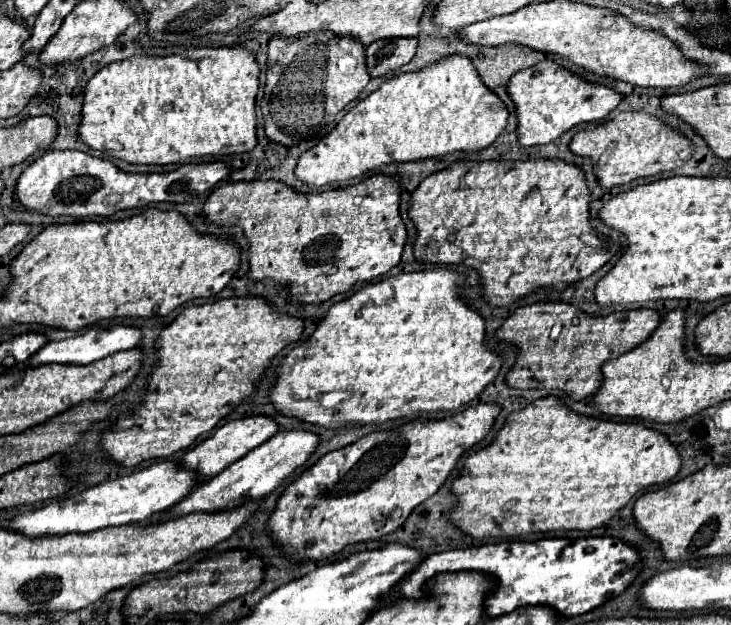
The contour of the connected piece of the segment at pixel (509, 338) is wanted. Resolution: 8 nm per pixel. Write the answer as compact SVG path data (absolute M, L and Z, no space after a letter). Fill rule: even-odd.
M540 302L540 304L532 304L532 306L520 306L514 310L512 316L506 318L506 322L496 330L496 338L500 342L508 342L512 346L516 346L520 352L516 356L514 366L510 368L510 372L506 374L506 384L510 388L546 388L546 390L564 390L566 396L570 396L572 400L584 400L590 398L598 386L602 384L602 372L600 366L610 360L610 358L618 358L626 352L630 352L632 348L636 348L638 344L642 344L660 324L662 316L654 310L630 310L630 312L614 312L602 318L592 318L584 312L580 312L578 308L564 304L564 302ZM560 324L560 334L556 338L552 338L552 328Z

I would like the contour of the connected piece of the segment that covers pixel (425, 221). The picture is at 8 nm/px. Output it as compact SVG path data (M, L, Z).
M526 160L526 162L456 162L452 164L448 170L442 172L434 172L428 178L424 178L420 182L420 186L412 192L410 196L410 204L408 204L408 216L412 218L412 222L416 224L416 242L414 242L414 258L418 262L430 262L430 264L464 264L466 268L474 268L480 274L480 282L482 282L482 298L492 306L508 306L512 302L518 302L520 298L536 292L538 288L546 288L546 286L554 286L556 290L564 290L566 286L588 278L590 274L594 274L596 270L600 270L610 258L612 254L606 254L606 248L600 246L596 248L600 254L604 256L592 256L590 246L586 246L578 236L582 232L590 232L590 222L588 222L588 204L590 204L590 194L584 182L584 172L572 164L566 164L562 160Z

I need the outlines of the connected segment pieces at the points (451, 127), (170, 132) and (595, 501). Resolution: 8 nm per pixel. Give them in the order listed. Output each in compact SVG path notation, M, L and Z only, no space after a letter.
M448 56L448 60L440 60L440 64L432 64L430 68L386 80L376 92L358 102L328 136L318 140L314 148L306 150L298 158L294 174L308 186L326 186L368 174L384 164L418 162L450 152L478 152L488 148L500 136L500 132L506 128L506 120L508 110L504 108L502 100L494 92L488 92L488 88L482 84L474 72L474 64L470 64L466 56Z
M192 48L188 54L174 54L164 58L150 58L150 56L132 56L124 62L114 62L100 72L94 74L94 78L84 88L84 102L82 102L82 118L78 126L78 138L94 148L94 150L110 150L114 158L126 160L130 164L182 164L192 156L232 156L232 154L244 154L252 152L256 146L256 94L258 94L258 74L260 66L252 52L244 48Z
M548 396L530 402L520 412L508 414L492 444L466 458L462 474L452 484L458 504L450 512L450 520L464 534L474 538L516 538L532 532L592 530L604 526L636 492L670 482L678 470L680 454L666 436L640 424L596 420L576 414L558 398Z

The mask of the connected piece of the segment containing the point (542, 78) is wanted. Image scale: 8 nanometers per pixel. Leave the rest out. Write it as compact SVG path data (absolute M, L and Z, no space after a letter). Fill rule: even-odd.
M544 60L532 68L516 72L508 80L506 92L516 106L516 134L522 146L548 144L578 124L598 122L608 116L608 112L612 112L622 100L622 94L616 94L606 86L584 82L566 68L554 64L552 60Z

